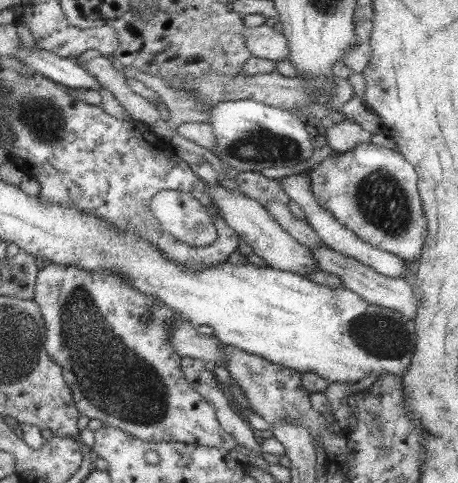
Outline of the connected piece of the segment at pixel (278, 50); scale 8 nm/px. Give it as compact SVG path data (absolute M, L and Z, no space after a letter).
M259 25L244 27L244 38L252 57L278 62L287 60L287 40L273 27Z

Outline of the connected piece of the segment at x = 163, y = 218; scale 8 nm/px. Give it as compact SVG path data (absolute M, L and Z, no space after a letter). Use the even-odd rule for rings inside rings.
M156 192L151 198L151 210L161 228L186 245L206 247L217 237L215 222L189 192Z

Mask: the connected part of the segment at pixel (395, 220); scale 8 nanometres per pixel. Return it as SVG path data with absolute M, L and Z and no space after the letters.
M372 143L359 144L344 153L329 154L307 176L312 177L313 198L369 246L393 253L415 264L427 238L427 221L420 198L416 170L401 153Z

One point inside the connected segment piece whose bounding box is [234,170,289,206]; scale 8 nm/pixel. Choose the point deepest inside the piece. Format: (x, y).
(254, 185)

